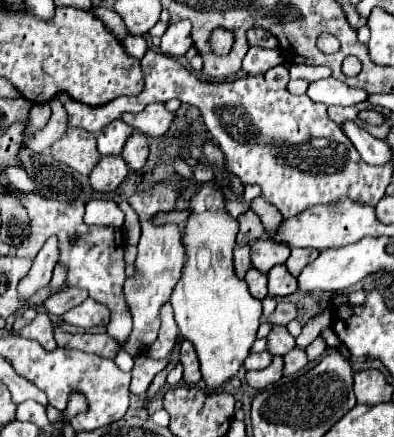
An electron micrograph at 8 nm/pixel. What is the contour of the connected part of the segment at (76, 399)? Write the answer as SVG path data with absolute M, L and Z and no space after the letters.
M73 393L73 395L71 395L71 401L69 401L69 407L67 407L67 411L63 411L63 415L65 415L65 419L69 421L69 419L75 417L77 413L83 413L83 409L87 409L87 403L83 401L83 395Z

